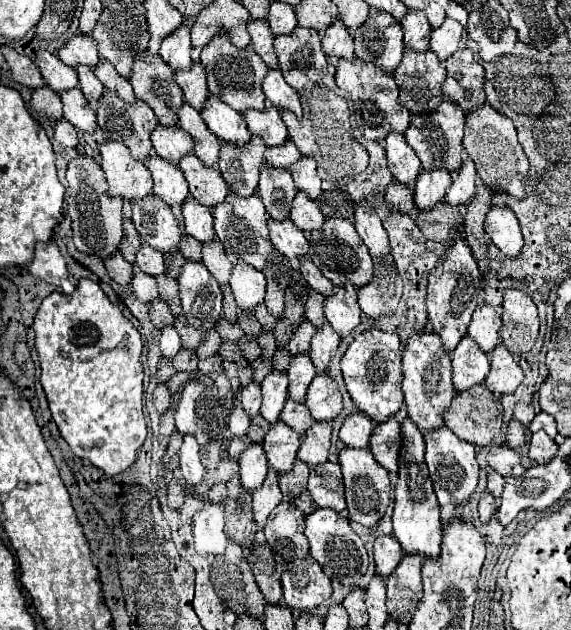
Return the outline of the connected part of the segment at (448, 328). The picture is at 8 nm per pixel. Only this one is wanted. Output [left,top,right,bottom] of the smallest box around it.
[428,231,482,353]

